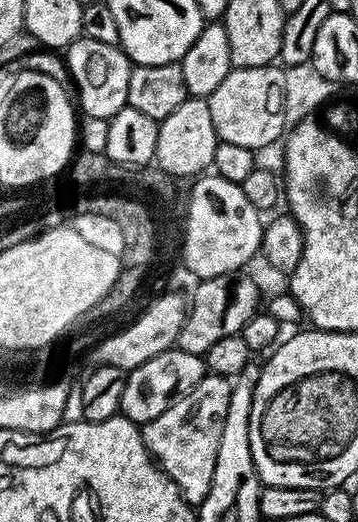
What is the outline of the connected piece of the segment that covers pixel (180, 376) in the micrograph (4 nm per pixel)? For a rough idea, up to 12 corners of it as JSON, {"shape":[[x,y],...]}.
{"shape":[[170,349],[128,372],[120,414],[149,423],[207,373]]}

